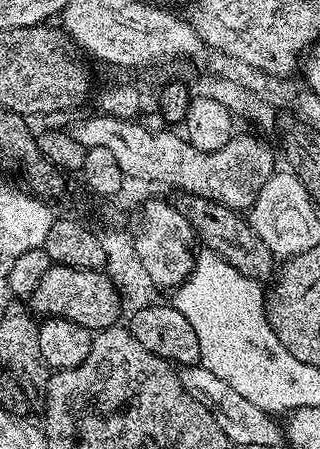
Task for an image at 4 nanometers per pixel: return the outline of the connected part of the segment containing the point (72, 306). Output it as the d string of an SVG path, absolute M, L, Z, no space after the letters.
M59 263L51 265L48 273L36 285L36 289L28 296L28 307L35 316L51 319L67 319L92 333L113 327L123 314L121 297L116 285L110 280L105 270L80 269Z

